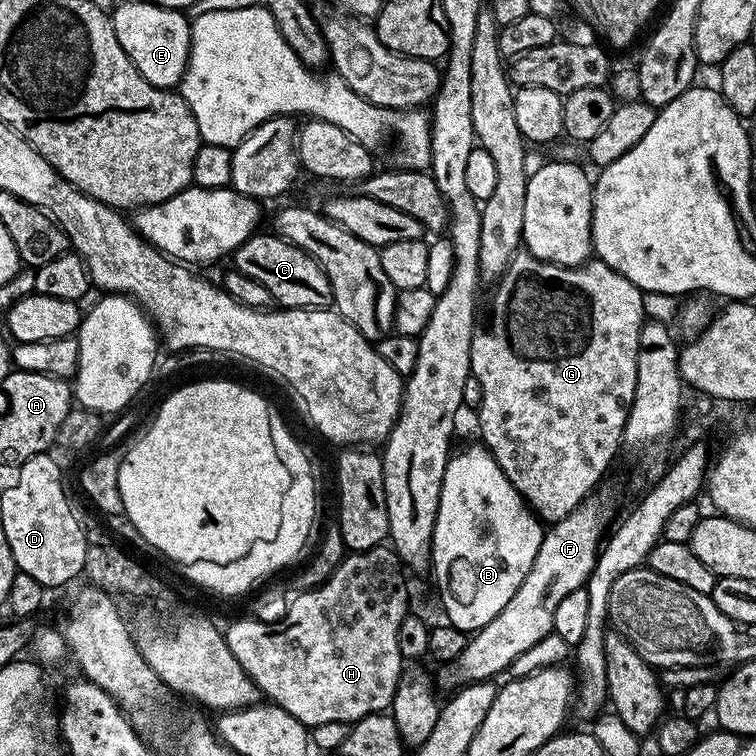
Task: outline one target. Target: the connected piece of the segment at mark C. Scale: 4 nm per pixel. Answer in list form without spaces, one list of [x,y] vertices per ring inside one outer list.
[[[257,234],[242,242],[230,257],[231,263],[236,263],[233,264],[235,271],[246,274],[246,278],[254,278],[254,282],[262,282],[277,305],[285,308],[328,308],[332,304],[332,287],[320,263],[283,236],[271,235]]]

